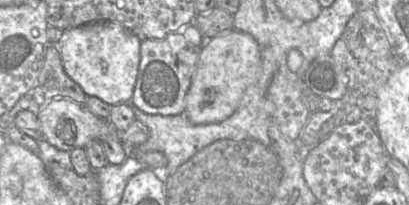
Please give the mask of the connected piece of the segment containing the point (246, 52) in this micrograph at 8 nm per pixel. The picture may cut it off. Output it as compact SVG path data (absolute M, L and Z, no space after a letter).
M231 29L205 39L186 95L185 113L193 124L217 123L231 116L261 69L260 49L251 34Z

